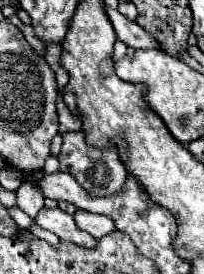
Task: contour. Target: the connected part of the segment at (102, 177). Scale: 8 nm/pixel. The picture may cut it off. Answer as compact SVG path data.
M66 132L66 134L62 134L62 138L64 138L64 144L62 144L62 152L58 156L60 170L72 174L82 184L82 188L86 188L88 192L94 192L98 196L108 196L108 194L120 192L124 178L126 178L126 166L120 160L118 150L114 146L108 146L108 148L90 146L86 142L84 132Z

